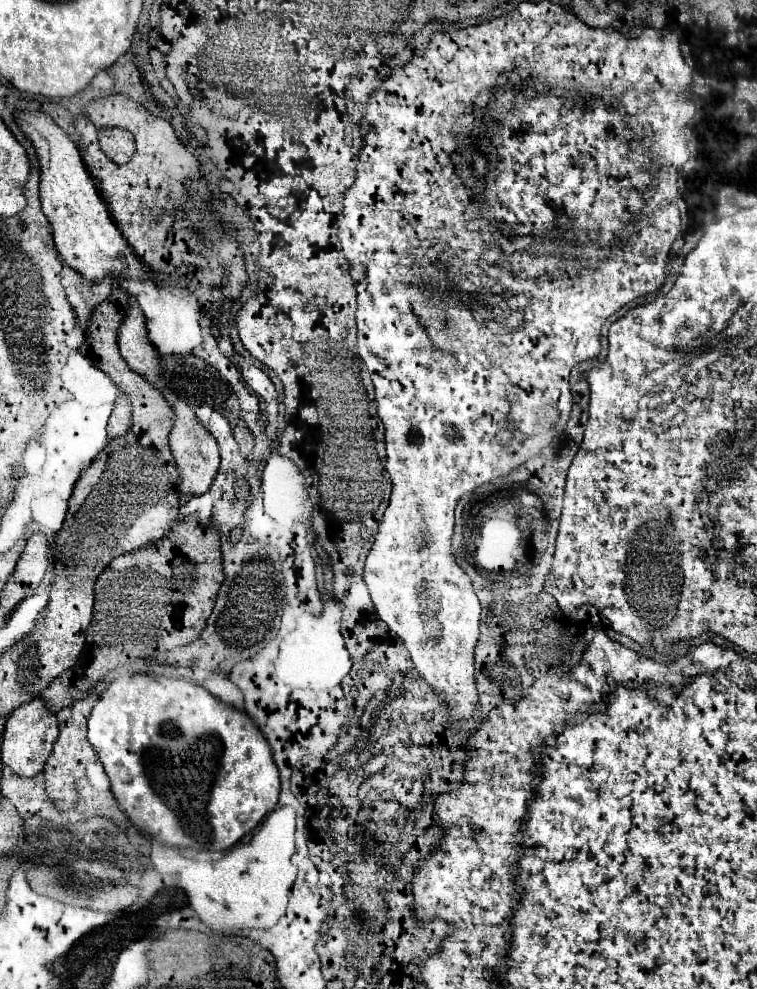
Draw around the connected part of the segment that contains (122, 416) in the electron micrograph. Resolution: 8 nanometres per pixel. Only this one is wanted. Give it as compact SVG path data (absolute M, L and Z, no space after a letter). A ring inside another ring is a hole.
M122 394L116 400L116 408L114 408L114 412L110 416L110 422L108 422L108 438L124 436L128 428L130 428L130 402Z

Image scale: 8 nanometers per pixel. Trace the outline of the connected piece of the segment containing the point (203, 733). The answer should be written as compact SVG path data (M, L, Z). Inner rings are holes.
M124 674L120 678L116 678L114 682L108 684L106 692L102 692L98 704L94 706L90 718L88 718L88 740L94 748L94 752L98 754L100 762L104 764L104 770L110 778L112 784L112 792L118 800L120 810L128 816L128 820L132 824L136 824L140 830L144 830L148 836L152 836L154 840L166 844L166 846L174 846L174 848L192 848L192 850L228 850L230 846L234 846L244 834L252 832L260 820L272 812L276 808L278 802L278 792L280 792L280 774L278 768L274 764L272 758L272 750L268 740L264 738L264 734L260 732L260 728L248 718L246 712L236 710L234 706L222 704L218 698L214 698L204 686L200 684L192 684L188 680L180 680L180 678L154 678L154 676L146 676L146 674Z

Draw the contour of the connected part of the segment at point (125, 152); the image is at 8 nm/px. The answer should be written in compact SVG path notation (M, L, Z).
M100 128L98 138L104 154L116 164L126 164L136 150L132 134L124 128Z

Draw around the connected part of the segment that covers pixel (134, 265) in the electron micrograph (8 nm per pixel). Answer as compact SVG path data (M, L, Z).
M22 112L18 116L22 132L32 140L42 172L40 172L40 200L46 218L52 224L54 242L62 262L80 272L90 282L98 282L106 276L124 280L150 280L152 272L142 266L118 226L114 224L106 204L102 202L94 178L86 172L80 150L76 144L54 124L54 120L42 112Z

